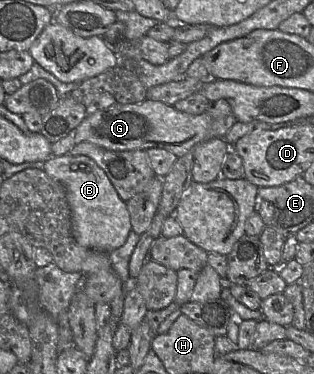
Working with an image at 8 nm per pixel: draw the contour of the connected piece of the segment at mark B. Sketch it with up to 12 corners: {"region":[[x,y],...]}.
{"region":[[91,158],[41,168],[65,187],[80,246],[109,253],[132,230],[126,203]]}

